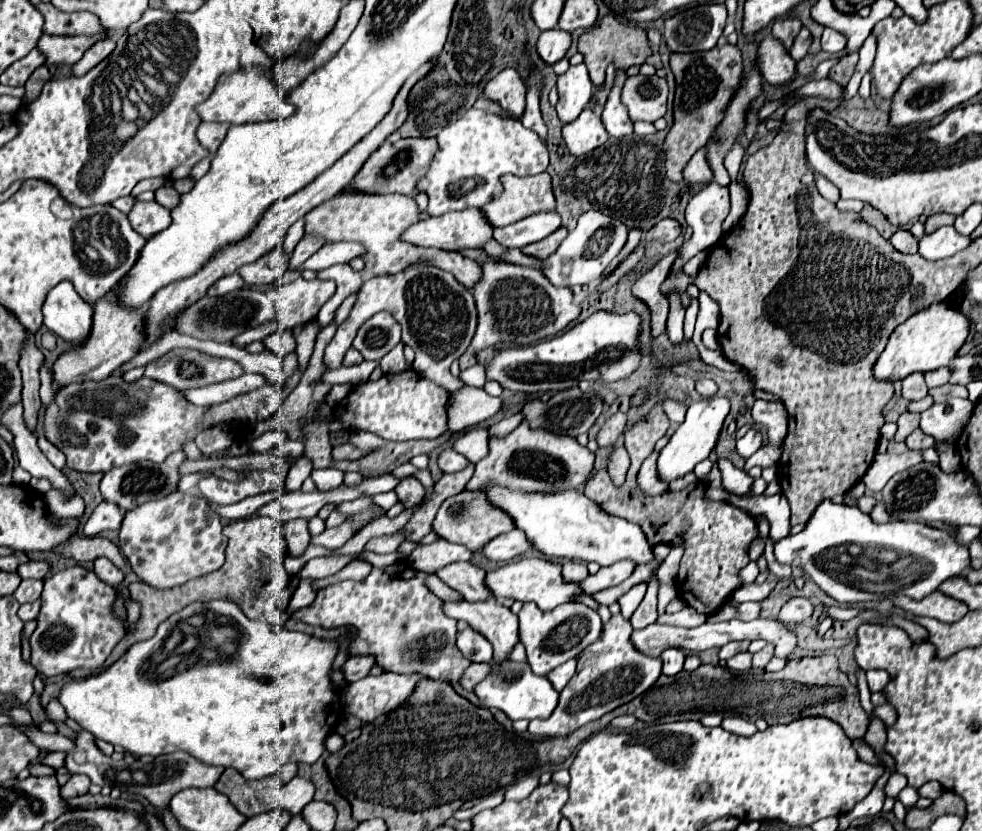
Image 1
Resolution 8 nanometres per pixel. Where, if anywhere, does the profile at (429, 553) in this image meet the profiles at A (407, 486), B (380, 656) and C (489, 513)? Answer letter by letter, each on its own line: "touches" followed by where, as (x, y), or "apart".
A: apart
B: touches (416, 569)
C: touches (458, 544)

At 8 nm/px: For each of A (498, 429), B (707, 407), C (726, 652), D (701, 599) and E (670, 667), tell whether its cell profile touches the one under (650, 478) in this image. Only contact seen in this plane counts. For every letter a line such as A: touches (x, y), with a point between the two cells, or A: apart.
A: apart
B: touches (658, 472)
C: apart
D: touches (638, 484)
E: apart

